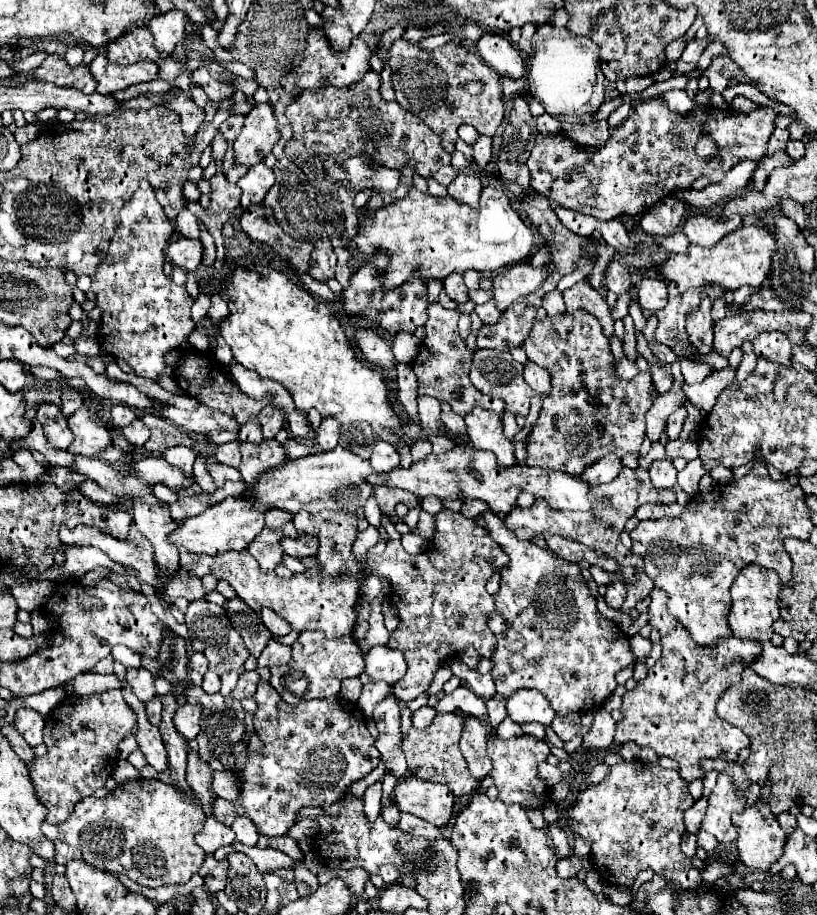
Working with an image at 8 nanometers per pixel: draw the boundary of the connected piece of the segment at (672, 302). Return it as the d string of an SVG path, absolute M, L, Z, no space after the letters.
M668 282L668 304L664 306L664 310L656 312L660 324L654 332L654 340L658 344L666 344L676 354L676 360L696 360L700 356L686 334L686 316L698 302L698 290L688 290L680 294L678 288Z

